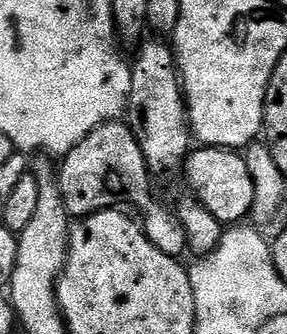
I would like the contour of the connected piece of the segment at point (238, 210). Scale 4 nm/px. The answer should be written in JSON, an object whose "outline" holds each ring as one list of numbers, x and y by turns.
{"outline":[[197,147,185,158,183,177,189,180,189,185,197,200,203,202,207,211,215,215,222,223,241,223,244,217,248,218,255,203,255,183,251,179,251,171,247,171,247,163,240,152,231,149,215,149,212,147]]}

